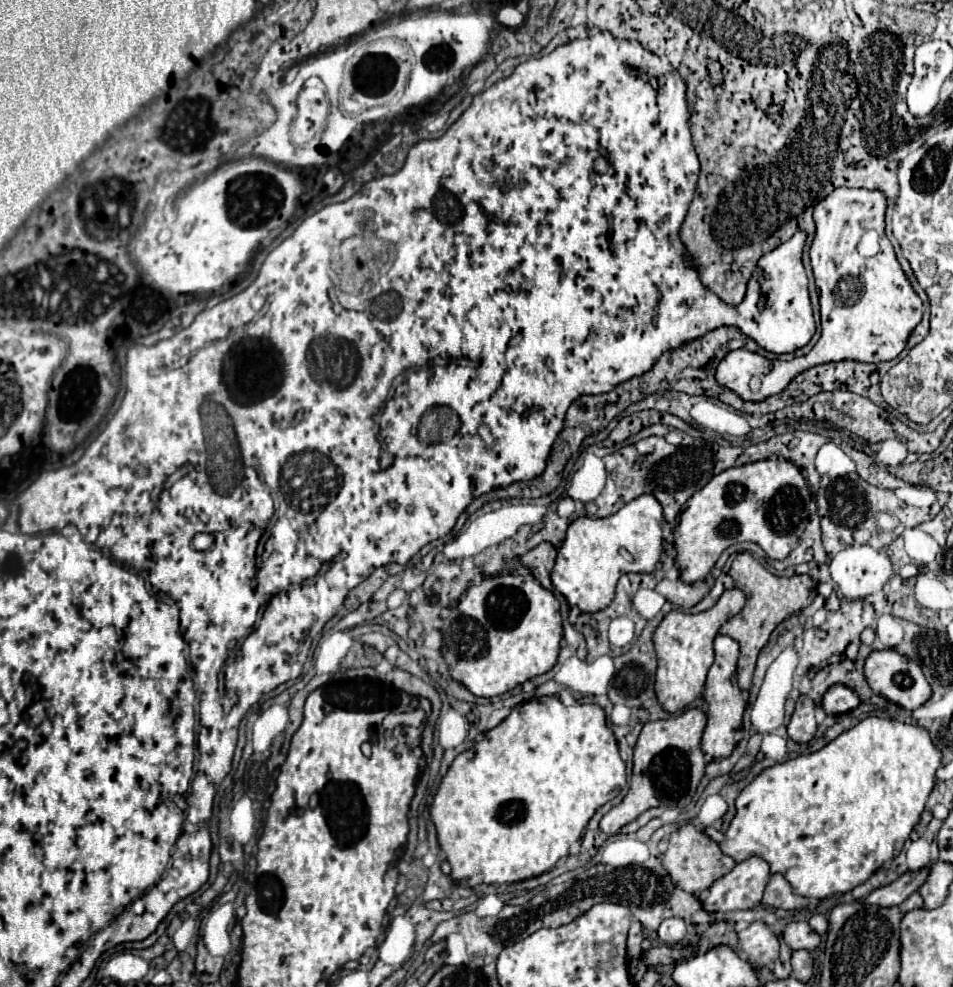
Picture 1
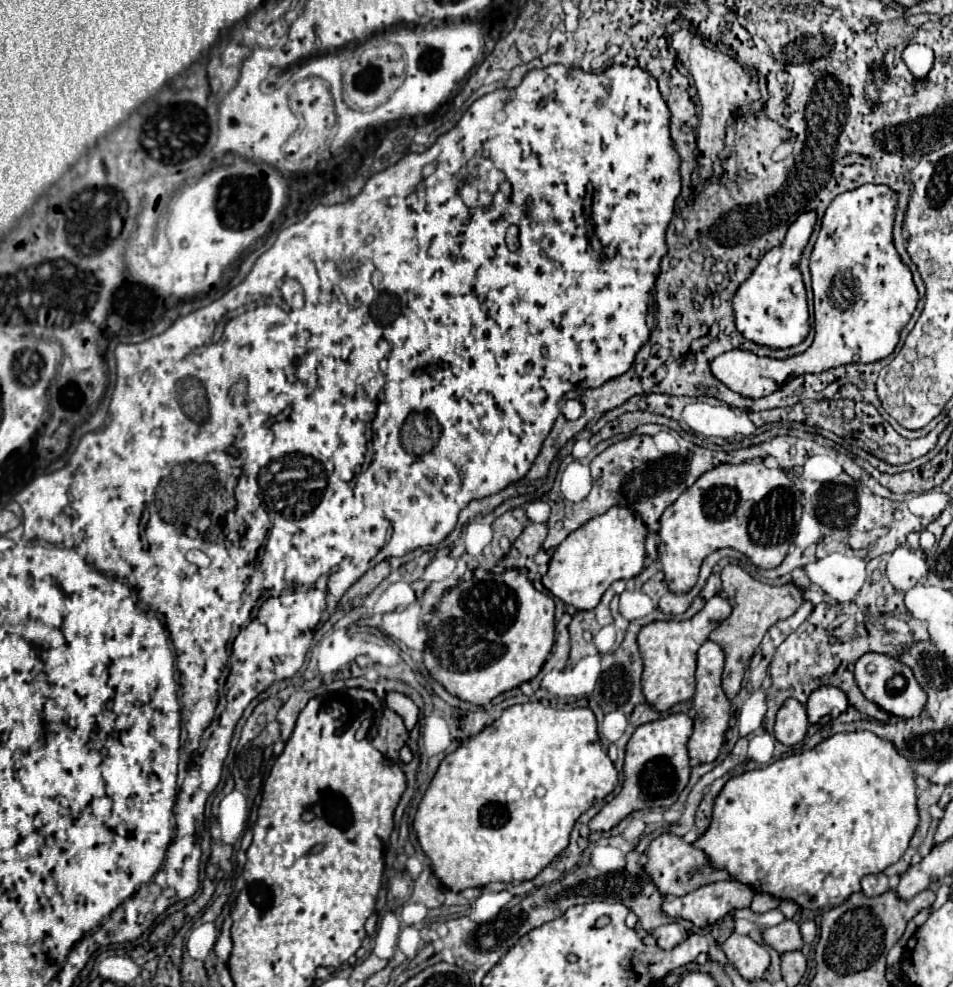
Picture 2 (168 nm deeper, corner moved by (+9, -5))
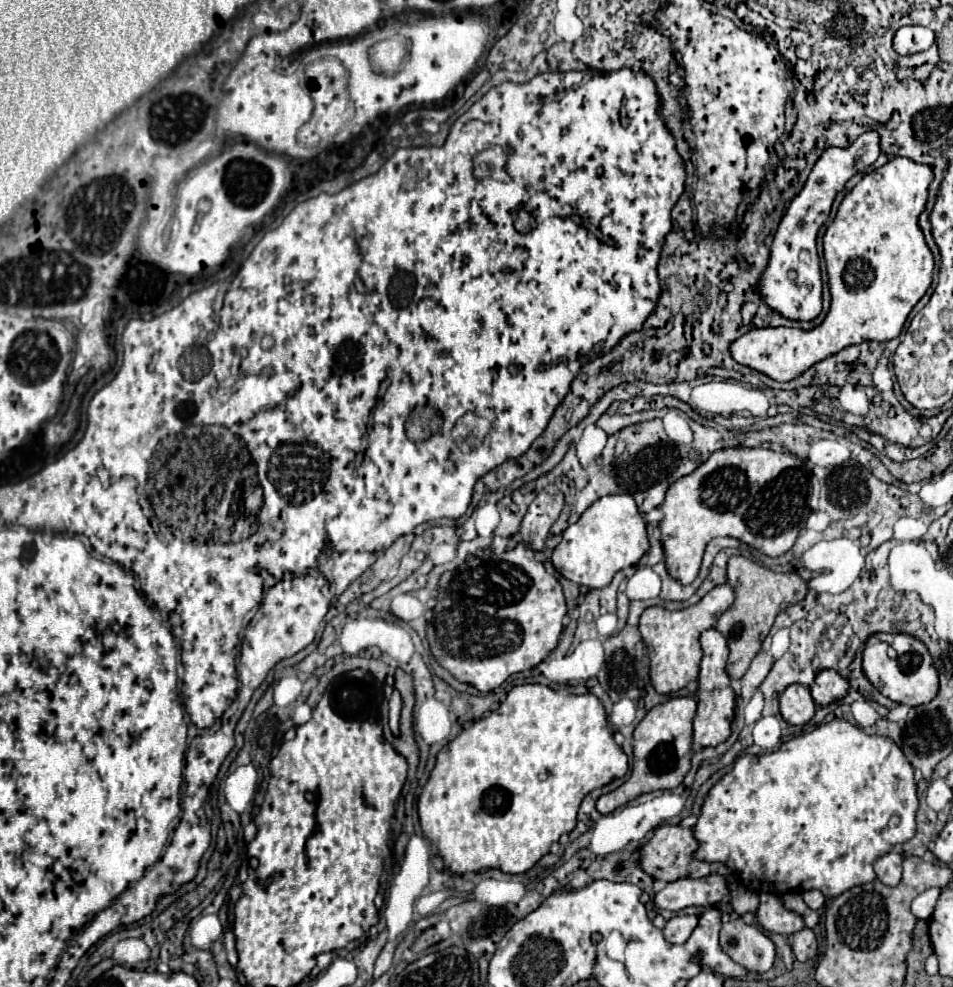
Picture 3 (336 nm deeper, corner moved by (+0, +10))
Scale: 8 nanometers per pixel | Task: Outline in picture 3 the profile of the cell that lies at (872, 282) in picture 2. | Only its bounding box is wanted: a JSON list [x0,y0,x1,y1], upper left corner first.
[730,157,934,381]

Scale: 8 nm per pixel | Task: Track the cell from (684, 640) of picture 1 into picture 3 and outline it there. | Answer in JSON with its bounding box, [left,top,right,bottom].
[640,583,734,693]

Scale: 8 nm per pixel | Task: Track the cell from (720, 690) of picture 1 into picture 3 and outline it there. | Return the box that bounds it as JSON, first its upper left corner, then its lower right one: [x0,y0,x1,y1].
[694,629,736,747]

